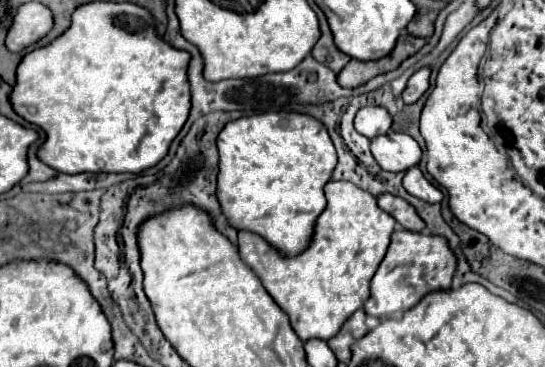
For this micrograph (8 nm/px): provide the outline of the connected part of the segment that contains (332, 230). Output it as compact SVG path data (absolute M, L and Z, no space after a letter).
M329 181L325 185L325 197L327 197L327 207L317 217L311 243L305 251L301 251L295 257L281 255L261 235L255 235L251 231L239 231L239 239L237 239L243 261L255 271L255 275L261 279L265 291L273 297L273 301L289 315L291 327L295 329L301 341L309 341L311 337L323 341L331 339L339 331L341 323L345 323L345 319L353 315L353 311L363 307L363 303L369 297L369 281L375 275L381 259L385 257L385 251L389 247L389 237L395 231L395 219L389 217L387 211L379 209L377 199L349 181Z

